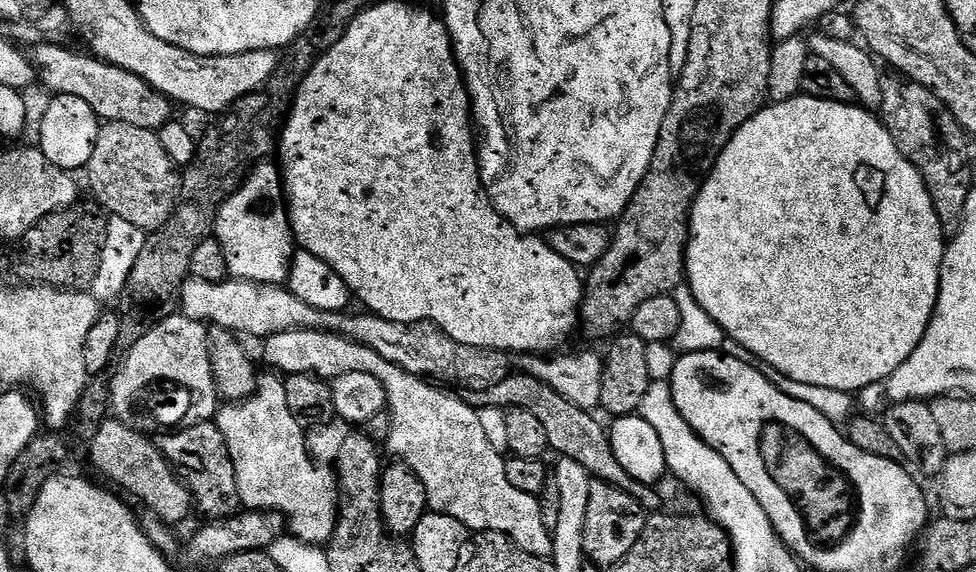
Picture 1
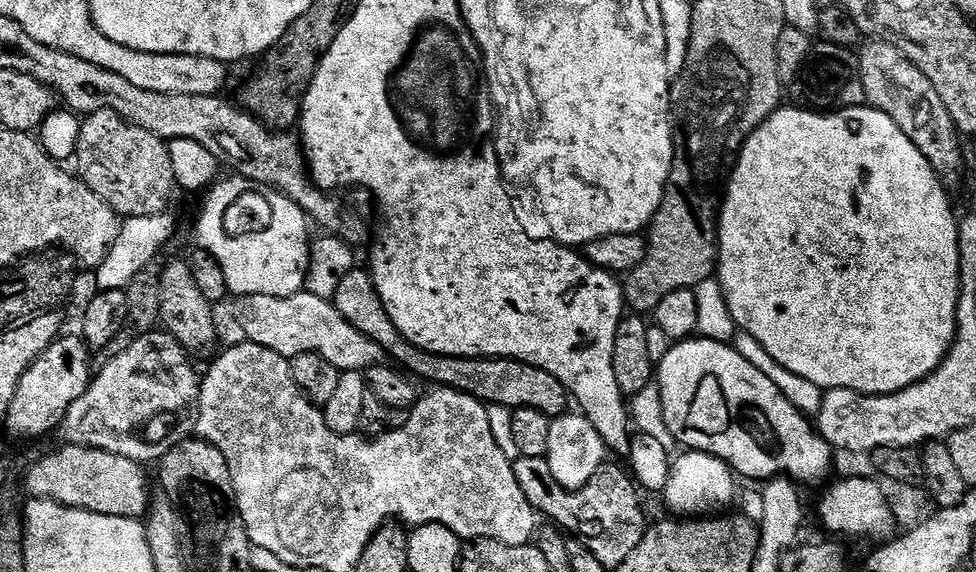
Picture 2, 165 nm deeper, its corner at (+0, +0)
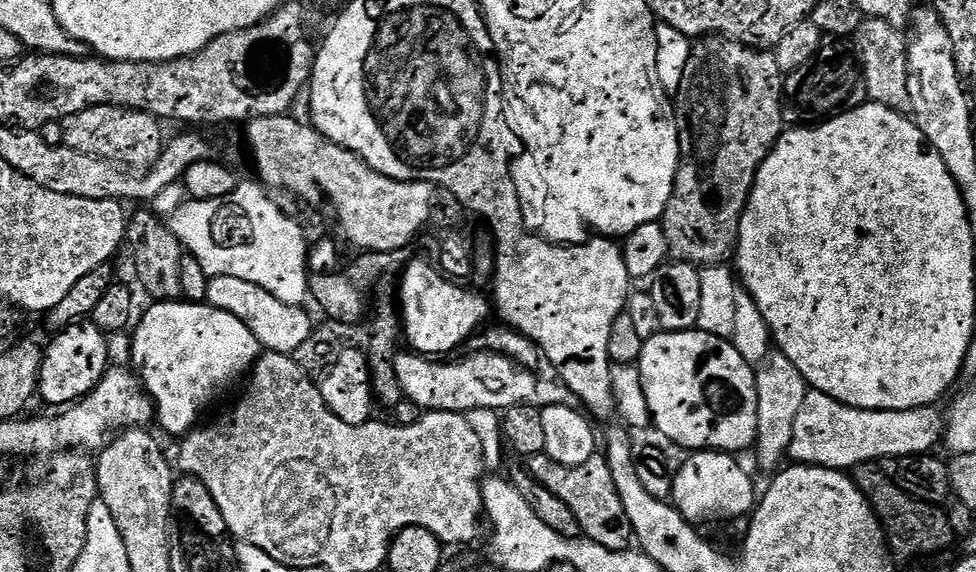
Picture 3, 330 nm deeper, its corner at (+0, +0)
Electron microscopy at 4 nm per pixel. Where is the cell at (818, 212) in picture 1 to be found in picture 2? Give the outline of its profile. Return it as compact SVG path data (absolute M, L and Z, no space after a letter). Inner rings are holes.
M787 106L777 108L770 118L766 118L766 122L762 122L762 126L758 126L758 130L754 130L754 134L750 134L750 138L744 143L744 148L737 155L736 167L732 169L732 175L727 181L718 213L718 279L726 294L726 306L730 306L730 314L734 314L734 322L739 331L750 334L750 338L754 338L758 342L758 346L762 346L762 350L766 350L766 354L770 354L770 358L774 358L774 362L778 362L778 366L786 366L786 370L790 370L790 374L798 374L802 378L806 378L806 382L814 382L814 386L825 390L829 388L854 390L864 396L885 396L901 392L914 386L918 381L925 380L948 357L952 341L956 339L956 315L960 301L960 225L958 216L952 213L952 204L948 201L947 194L944 193L943 186L945 187L945 185L942 183L941 177L936 175L930 162L926 162L926 158L922 158L922 150L918 150L918 146L914 146L914 142L910 142L910 138L906 138L906 134L902 134L902 130L898 130L894 118L890 118L885 112L880 112L871 106L842 108L825 112L808 111L812 112L803 112L800 108L787 108Z

